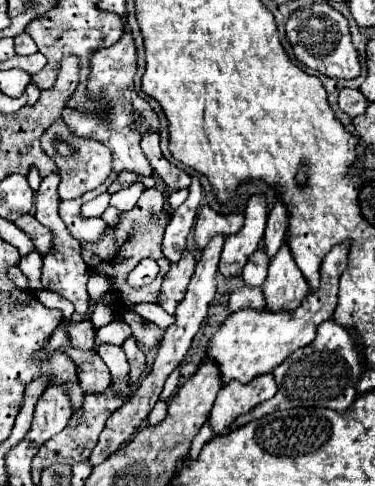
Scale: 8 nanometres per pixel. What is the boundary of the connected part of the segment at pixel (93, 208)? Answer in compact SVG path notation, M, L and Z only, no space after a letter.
M101 193L101 195L97 195L95 199L83 203L81 215L83 215L83 217L101 217L103 211L109 207L109 197L111 197L109 193Z

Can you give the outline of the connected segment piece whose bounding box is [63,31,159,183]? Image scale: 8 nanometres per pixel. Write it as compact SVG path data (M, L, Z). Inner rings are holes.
M129 31L123 33L123 37L105 49L97 49L89 55L89 81L87 81L87 93L91 99L99 99L105 103L109 111L109 117L99 119L99 117L89 117L89 113L77 113L77 109L63 109L63 121L67 123L67 127L71 131L75 131L77 135L83 137L91 137L97 139L101 143L105 143L111 153L113 153L113 173L107 179L107 183L111 183L117 173L121 171L133 171L133 173L141 173L141 175L153 175L153 169L149 165L149 161L145 159L139 141L145 133L149 133L149 129L153 129L155 133L159 133L159 117L155 113L155 109L135 93L133 89L133 73L135 73L135 43L133 43L133 35Z

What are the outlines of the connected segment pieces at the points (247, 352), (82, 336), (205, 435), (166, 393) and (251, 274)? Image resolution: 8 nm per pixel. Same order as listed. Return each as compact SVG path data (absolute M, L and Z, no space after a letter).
M323 263L321 265L321 285L317 291L307 293L305 301L297 309L243 309L237 313L231 313L221 329L211 337L207 347L207 357L213 357L221 369L223 383L229 381L241 381L249 383L253 377L271 373L277 365L281 365L295 349L301 349L309 345L315 339L315 329L325 319L333 317L335 305L337 305L337 283L341 273L341 263Z
M61 321L69 333L69 339L71 339L71 345L81 349L81 351L93 351L93 345L95 345L95 335L93 335L93 325L91 321Z
M205 423L203 427L201 427L201 431L197 433L197 437L193 439L193 445L191 445L191 451L189 451L189 457L193 457L193 459L197 459L197 455L199 455L199 451L203 449L203 445L209 441L213 437L213 429L211 429L211 425L209 423Z
M177 365L177 369L173 369L173 373L167 377L165 387L163 387L163 393L161 393L161 399L169 399L169 397L177 391L177 385L179 385L179 371L181 371L181 365Z
M259 245L253 257L249 257L245 269L243 269L243 279L247 285L257 285L261 287L265 277L267 277L267 265L269 265L269 255L265 253L265 245Z

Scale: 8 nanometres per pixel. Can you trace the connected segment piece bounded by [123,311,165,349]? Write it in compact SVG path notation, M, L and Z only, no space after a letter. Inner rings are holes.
M125 311L123 321L133 329L137 345L143 347L143 349L155 349L159 345L159 341L161 341L161 333L165 333L165 329L161 329L153 321L143 319L135 311Z

